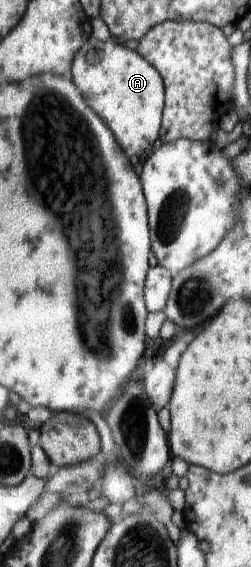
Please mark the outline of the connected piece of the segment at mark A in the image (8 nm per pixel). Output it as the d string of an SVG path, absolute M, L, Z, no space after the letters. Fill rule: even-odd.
M93 37L84 43L77 54L77 63L72 63L73 83L77 83L77 87L81 87L81 95L89 99L89 107L93 107L93 111L97 111L96 114L111 127L123 150L137 159L159 138L165 105L165 86L159 72L148 60L135 51L129 51L127 46L119 45L119 41L115 45L113 42L113 39L102 42Z

